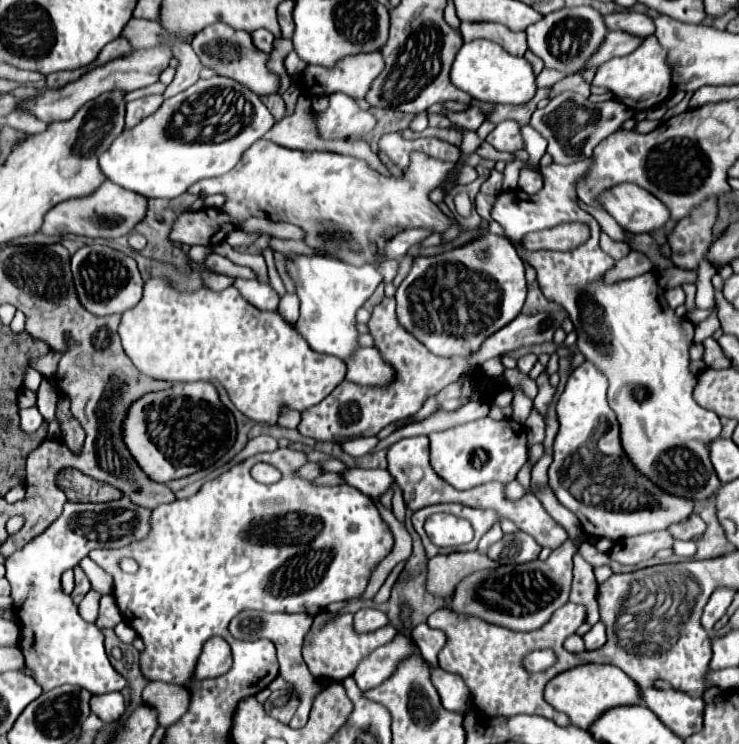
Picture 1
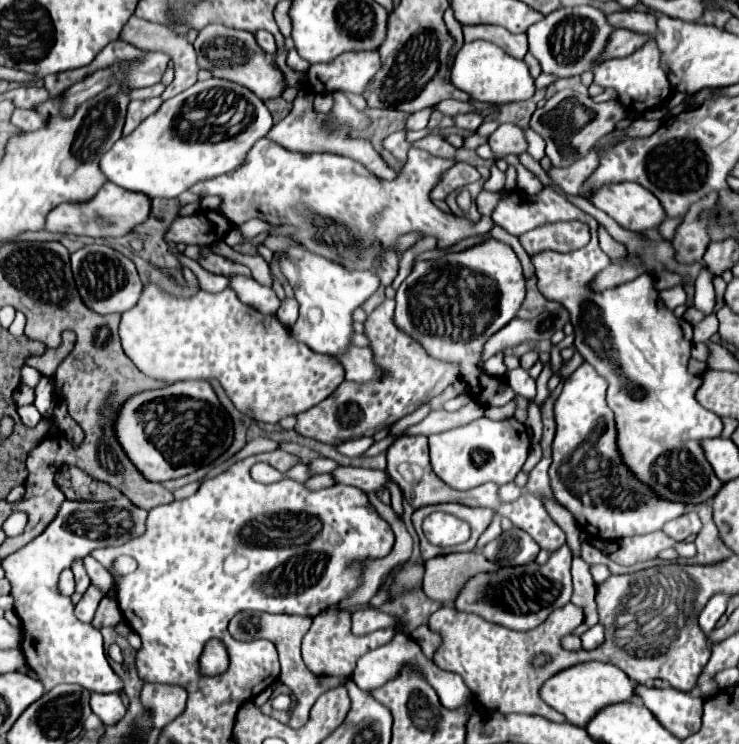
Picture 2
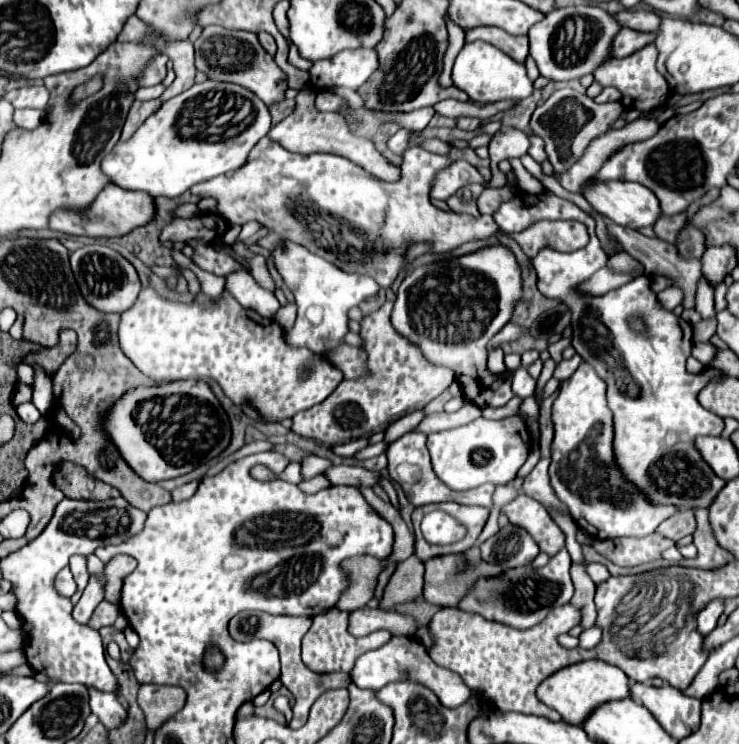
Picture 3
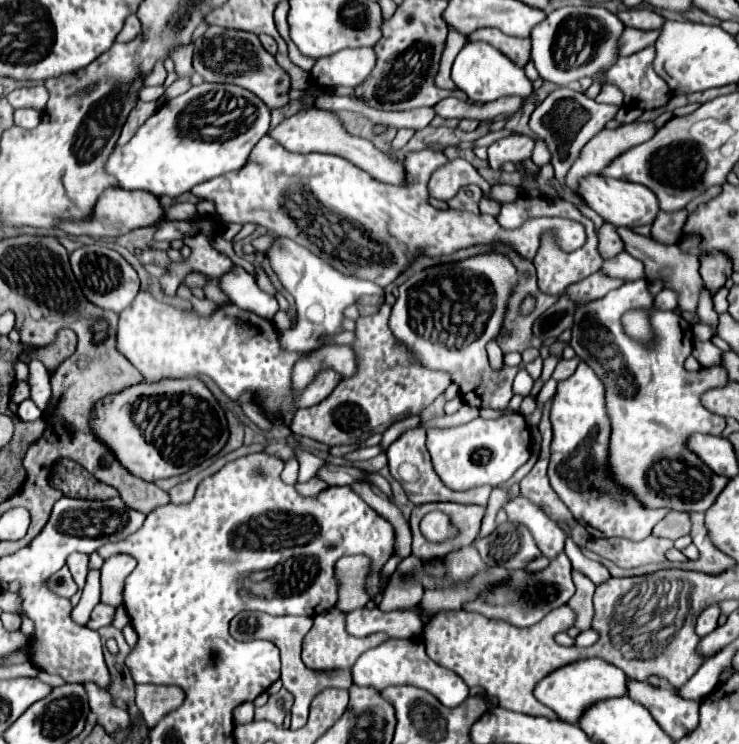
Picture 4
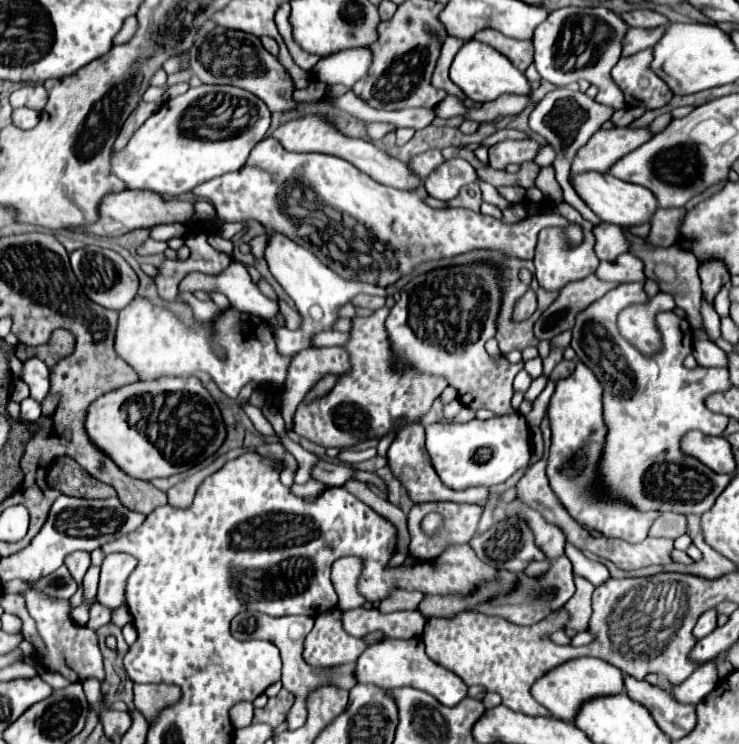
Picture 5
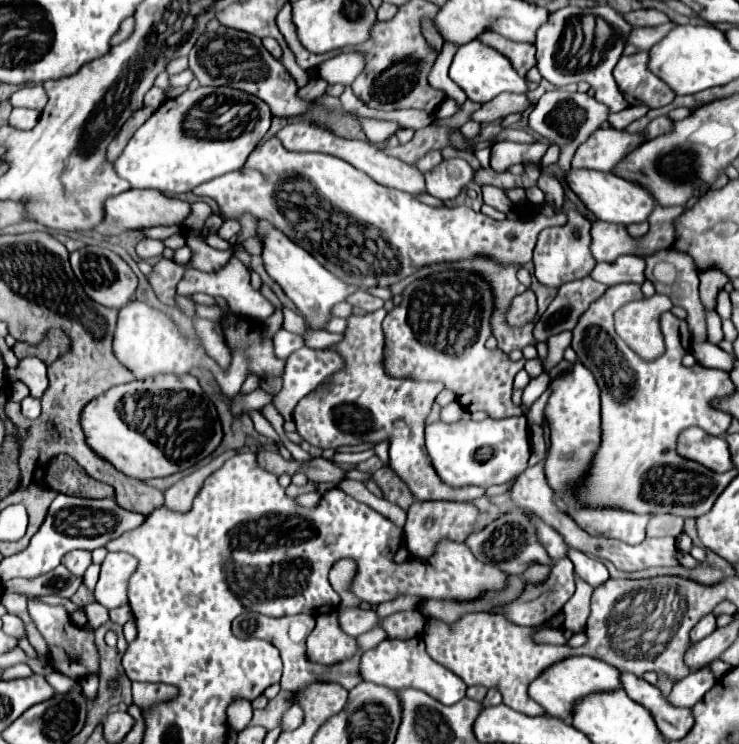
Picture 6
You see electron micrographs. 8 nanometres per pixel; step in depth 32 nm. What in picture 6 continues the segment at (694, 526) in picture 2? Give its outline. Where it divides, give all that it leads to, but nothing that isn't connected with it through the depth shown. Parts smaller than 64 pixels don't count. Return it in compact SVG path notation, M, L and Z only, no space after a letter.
M672 514L654 516L646 530L648 536L672 536L672 538L678 538L682 532L684 532L684 518Z

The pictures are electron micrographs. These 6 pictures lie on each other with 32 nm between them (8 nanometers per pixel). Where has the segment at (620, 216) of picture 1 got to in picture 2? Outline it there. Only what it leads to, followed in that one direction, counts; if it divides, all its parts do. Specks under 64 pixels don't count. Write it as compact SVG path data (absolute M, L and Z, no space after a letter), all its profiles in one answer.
M634 182L604 186L590 200L596 208L612 216L622 228L630 228L632 232L658 228L666 220L660 200Z

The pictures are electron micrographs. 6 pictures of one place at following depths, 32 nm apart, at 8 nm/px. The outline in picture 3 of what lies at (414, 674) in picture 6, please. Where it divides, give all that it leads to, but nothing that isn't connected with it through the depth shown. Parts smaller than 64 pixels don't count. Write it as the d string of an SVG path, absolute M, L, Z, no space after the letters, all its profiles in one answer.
M392 636L392 640L386 642L384 646L362 654L356 660L356 666L354 666L350 676L352 676L352 682L356 686L368 688L368 690L380 690L384 684L404 680L404 678L414 678L414 680L426 684L428 688L432 688L434 694L440 698L440 703L450 709L461 706L472 696L470 688L466 686L458 674L436 666L432 662L432 658L424 652L424 646L420 644L420 640L410 638L410 636Z

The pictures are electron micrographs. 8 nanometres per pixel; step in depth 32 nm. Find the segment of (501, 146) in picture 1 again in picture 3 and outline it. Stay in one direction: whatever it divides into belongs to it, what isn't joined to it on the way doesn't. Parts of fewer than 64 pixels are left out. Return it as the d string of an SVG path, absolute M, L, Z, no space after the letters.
M502 126L490 140L490 160L492 164L498 164L506 158L520 158L528 152L530 140L522 130L516 130L512 126Z

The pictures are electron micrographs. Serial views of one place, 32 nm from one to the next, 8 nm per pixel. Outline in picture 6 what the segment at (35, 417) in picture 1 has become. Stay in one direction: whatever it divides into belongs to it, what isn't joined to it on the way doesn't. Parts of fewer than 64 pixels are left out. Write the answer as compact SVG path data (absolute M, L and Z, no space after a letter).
M28 396L22 400L22 414L30 420L36 420L40 416L40 400Z

